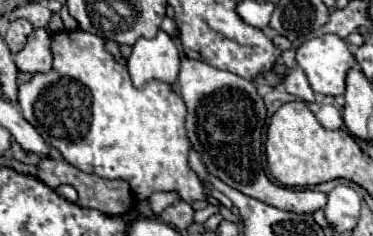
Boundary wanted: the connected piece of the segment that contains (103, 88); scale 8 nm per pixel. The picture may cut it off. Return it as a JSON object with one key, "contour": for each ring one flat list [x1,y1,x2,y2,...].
{"contour":[[63,30,51,36,53,40,53,68,47,74,33,74,29,82,19,86,19,106,25,120,75,168,97,174,101,178,121,178,131,184,139,200,153,192,177,190,181,200,205,200,203,186,189,166,189,138,185,130,185,102,165,82,147,82,135,88,127,66,119,64,105,48,105,38,85,30]]}

